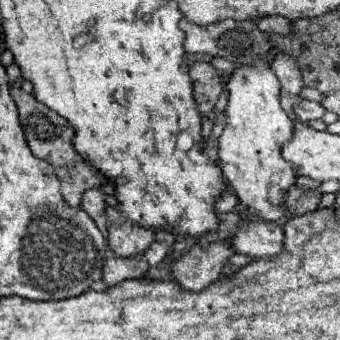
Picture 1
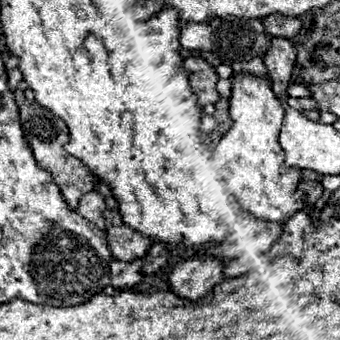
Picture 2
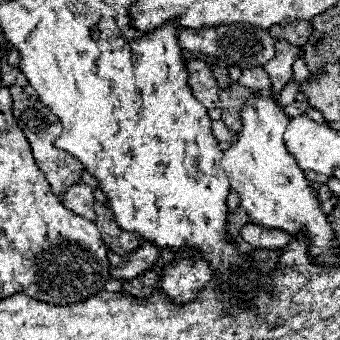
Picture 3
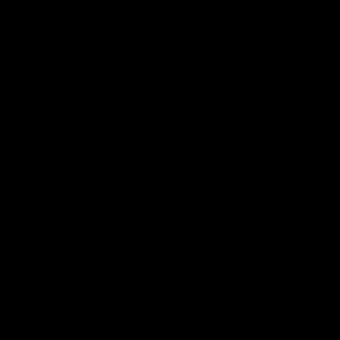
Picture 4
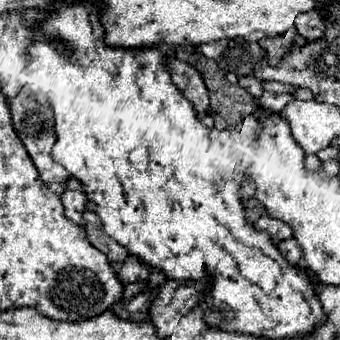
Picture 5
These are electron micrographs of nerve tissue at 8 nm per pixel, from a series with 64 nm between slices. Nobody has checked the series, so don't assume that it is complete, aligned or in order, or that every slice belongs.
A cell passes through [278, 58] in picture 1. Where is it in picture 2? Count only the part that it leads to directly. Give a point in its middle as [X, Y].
[281, 61]

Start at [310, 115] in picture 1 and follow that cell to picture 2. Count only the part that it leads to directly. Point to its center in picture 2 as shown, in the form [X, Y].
[302, 104]

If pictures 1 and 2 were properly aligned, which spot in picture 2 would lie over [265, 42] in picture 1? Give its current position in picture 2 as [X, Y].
[262, 37]

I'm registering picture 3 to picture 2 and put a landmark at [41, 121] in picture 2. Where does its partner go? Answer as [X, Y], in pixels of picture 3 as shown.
[38, 116]

